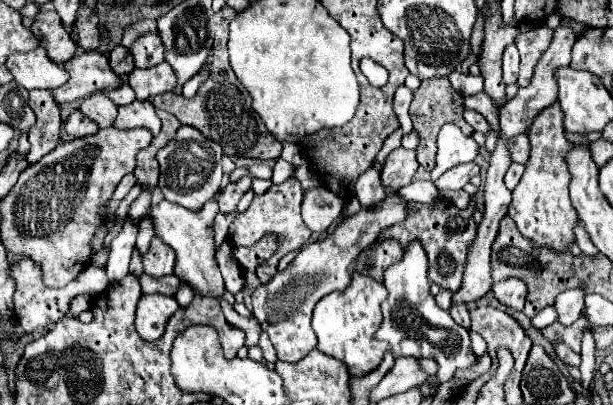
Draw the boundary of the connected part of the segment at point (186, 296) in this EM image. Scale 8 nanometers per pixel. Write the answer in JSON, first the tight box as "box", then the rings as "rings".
{"box":[175,284,195,308],"rings":[[[181,284],[181,286],[179,286],[179,292],[175,294],[175,300],[179,302],[181,308],[187,308],[187,306],[191,304],[193,296],[195,296],[195,292],[191,292],[191,288],[187,288],[187,284]]]}

